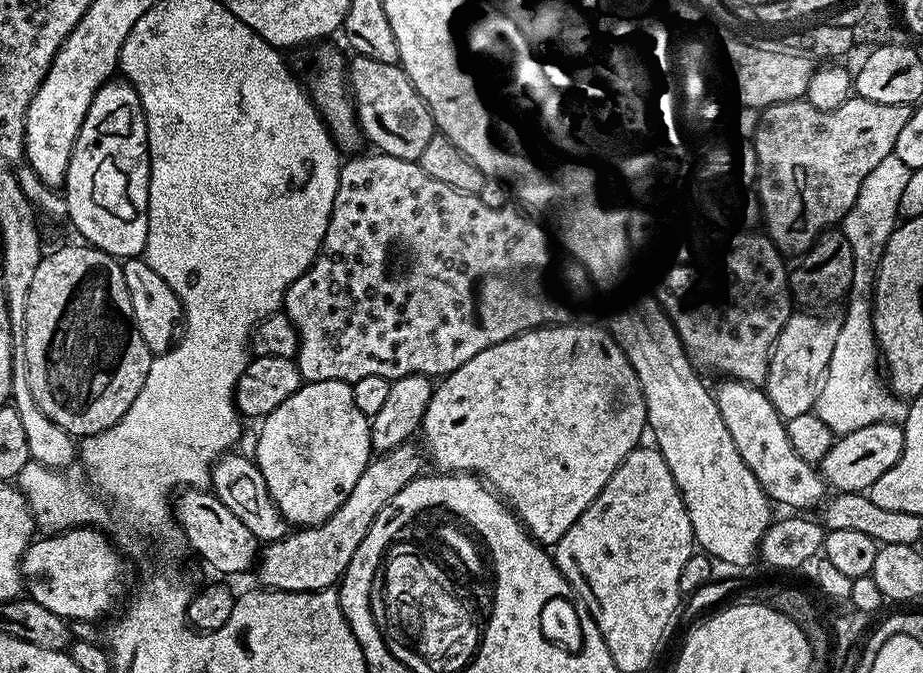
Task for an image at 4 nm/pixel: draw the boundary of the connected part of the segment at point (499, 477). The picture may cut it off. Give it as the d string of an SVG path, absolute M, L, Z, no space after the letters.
M573 322L571 324L553 324L551 326L545 326L543 328L533 328L530 332L523 332L518 334L514 338L510 338L506 342L501 344L495 344L490 346L486 350L482 350L482 354L474 354L474 358L470 358L470 362L466 362L462 366L458 366L458 370L454 370L449 376L443 377L435 385L432 397L430 398L430 406L426 406L426 414L424 415L424 423L422 425L422 439L423 447L426 449L427 455L436 459L436 464L441 473L444 474L475 474L479 479L487 482L494 489L497 496L508 505L511 511L515 512L520 523L523 524L524 529L527 530L528 535L541 546L554 546L562 538L562 534L566 534L566 530L570 530L570 526L574 526L574 522L578 522L578 518L582 514L582 510L586 510L594 502L594 498L598 498L598 494L602 490L602 486L606 486L606 482L610 482L610 478L614 474L614 470L618 470L618 466L622 463L627 456L638 447L641 443L640 440L646 436L646 429L648 428L648 407L644 401L644 395L642 394L642 386L638 382L638 378L634 374L634 366L630 366L630 362L626 358L626 354L620 348L620 343L616 341L615 336L611 331L599 328L596 324L580 324L584 322Z

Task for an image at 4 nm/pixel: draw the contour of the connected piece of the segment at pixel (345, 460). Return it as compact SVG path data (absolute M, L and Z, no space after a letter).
M327 380L313 384L301 383L300 389L278 410L263 417L260 437L256 440L254 459L260 467L262 478L266 478L268 493L276 504L276 509L285 521L292 526L315 526L326 522L342 502L354 490L358 478L362 478L362 470L366 470L369 460L373 459L372 430L369 417L358 410L358 402L354 402L352 384L346 380Z

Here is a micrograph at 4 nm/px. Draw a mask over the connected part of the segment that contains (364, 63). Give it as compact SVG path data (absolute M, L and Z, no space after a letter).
M353 55L346 64L346 79L363 139L367 143L369 140L377 153L419 161L422 150L426 150L426 142L434 135L432 115L399 63L387 64Z

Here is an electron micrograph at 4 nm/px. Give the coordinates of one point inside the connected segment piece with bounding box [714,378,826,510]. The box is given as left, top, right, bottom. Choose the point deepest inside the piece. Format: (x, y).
(760, 433)

